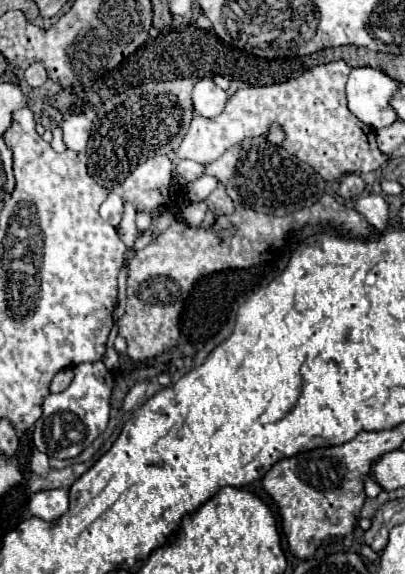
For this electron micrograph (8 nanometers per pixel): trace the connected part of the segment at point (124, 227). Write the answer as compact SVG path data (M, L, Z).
M125 203L125 213L123 213L123 219L121 219L117 229L119 229L119 237L127 245L127 253L125 253L125 265L127 265L131 261L131 257L133 257L133 245L135 245L135 239L137 239L135 207L131 203Z

